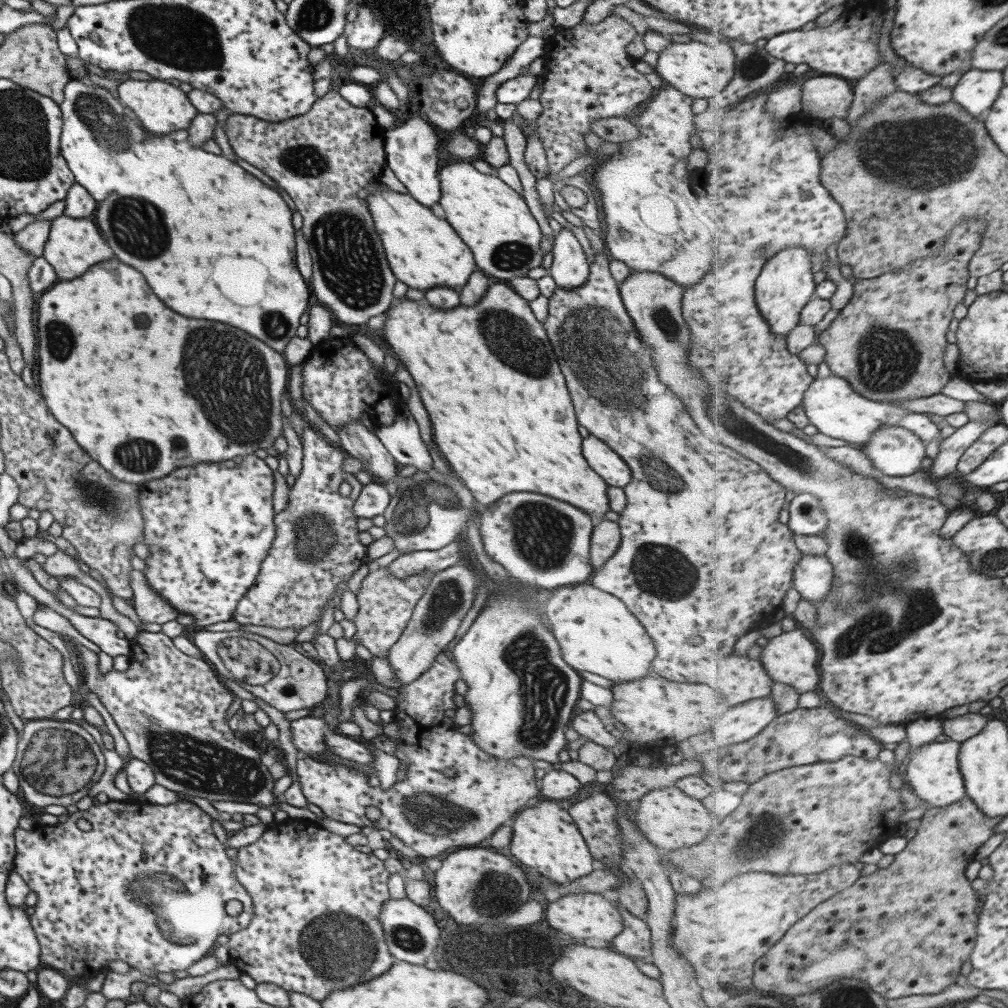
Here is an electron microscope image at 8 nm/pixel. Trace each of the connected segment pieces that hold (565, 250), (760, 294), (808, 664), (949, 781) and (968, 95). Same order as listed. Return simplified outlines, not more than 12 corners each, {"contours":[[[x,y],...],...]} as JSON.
{"contours":[[[569,228],[553,237],[548,274],[557,287],[587,280],[585,254]],[[789,247],[756,280],[756,300],[787,338],[814,298],[812,252]],[[801,630],[762,648],[774,682],[801,694],[820,688],[819,650]],[[961,743],[924,744],[905,781],[929,807],[968,797]],[[973,69],[953,100],[983,119],[1005,85],[1003,71]]]}

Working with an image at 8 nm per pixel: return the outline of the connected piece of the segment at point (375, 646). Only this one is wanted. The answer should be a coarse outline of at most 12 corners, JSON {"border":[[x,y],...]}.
{"border":[[387,566],[360,584],[348,639],[334,640],[349,661],[356,642],[387,657],[425,591],[423,573],[399,578]]}

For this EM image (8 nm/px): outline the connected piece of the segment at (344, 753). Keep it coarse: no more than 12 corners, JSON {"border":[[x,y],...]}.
{"border":[[327,731],[323,742],[341,759],[372,761],[360,739]]}

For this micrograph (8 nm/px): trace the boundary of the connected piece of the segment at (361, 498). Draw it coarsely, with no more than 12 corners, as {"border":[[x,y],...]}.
{"border":[[375,480],[363,485],[353,503],[355,518],[383,515],[391,489]]}

